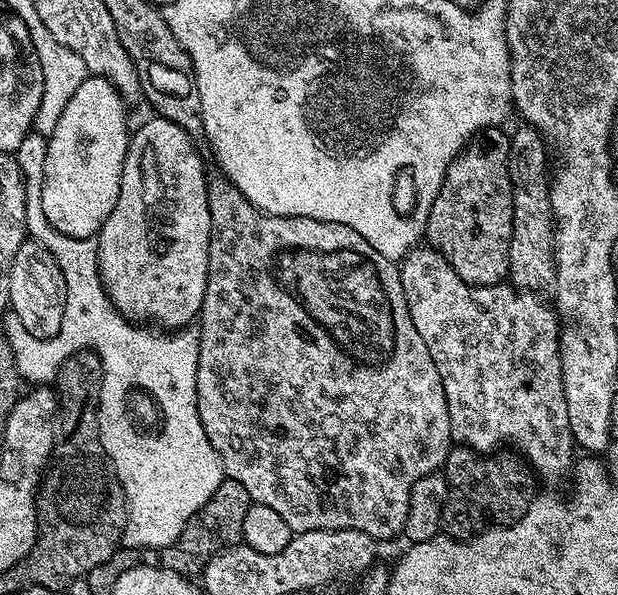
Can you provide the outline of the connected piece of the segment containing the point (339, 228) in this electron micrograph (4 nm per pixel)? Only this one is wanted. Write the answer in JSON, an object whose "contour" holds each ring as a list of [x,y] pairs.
{"contour":[[[218,175],[218,178],[211,180],[206,187],[208,195],[208,211],[212,215],[212,227],[210,228],[210,246],[208,247],[208,283],[204,291],[204,303],[200,314],[200,322],[197,326],[198,331],[198,366],[196,367],[196,403],[198,404],[198,414],[200,415],[200,423],[204,427],[204,431],[208,435],[208,439],[212,443],[212,447],[218,452],[218,457],[222,461],[222,472],[229,480],[240,483],[240,487],[244,487],[244,491],[248,491],[251,502],[255,505],[263,505],[264,507],[272,507],[272,511],[277,511],[284,519],[284,523],[288,523],[288,527],[292,527],[295,534],[307,533],[308,531],[320,531],[321,529],[355,529],[356,531],[364,531],[368,535],[372,535],[374,540],[379,543],[385,543],[389,537],[394,537],[403,532],[406,528],[406,520],[408,519],[408,495],[412,495],[412,483],[416,483],[416,479],[424,479],[424,475],[429,473],[437,473],[446,464],[446,456],[449,455],[452,448],[452,438],[450,436],[450,420],[448,419],[448,405],[444,399],[443,384],[440,383],[440,371],[436,371],[436,363],[432,363],[432,355],[428,355],[428,347],[424,343],[424,339],[420,339],[420,331],[416,331],[416,323],[412,323],[412,315],[408,311],[408,303],[404,295],[404,287],[402,286],[402,274],[399,266],[395,262],[384,259],[384,255],[380,255],[380,251],[376,251],[376,247],[372,247],[372,243],[368,243],[368,239],[364,239],[364,235],[356,235],[356,231],[352,227],[344,227],[340,223],[332,223],[330,227],[330,235],[328,235],[328,247],[318,247],[322,249],[322,257],[314,255],[314,259],[308,261],[280,261],[278,259],[274,263],[268,263],[268,269],[260,269],[264,267],[264,263],[252,263],[250,259],[256,261],[250,245],[250,213],[254,206],[235,189],[232,182],[227,181],[225,176]]]}

